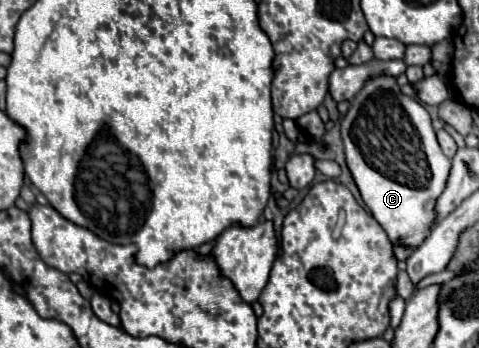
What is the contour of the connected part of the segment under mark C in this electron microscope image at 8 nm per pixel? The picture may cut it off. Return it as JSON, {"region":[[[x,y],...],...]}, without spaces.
{"region":[[[377,74],[371,76],[359,94],[351,100],[347,114],[341,120],[341,140],[345,148],[345,162],[351,170],[351,176],[361,192],[365,206],[371,210],[375,220],[383,226],[391,242],[403,242],[417,248],[429,232],[429,226],[435,218],[433,206],[445,188],[451,160],[441,152],[431,126],[431,116],[425,106],[403,94],[395,76]]]}

